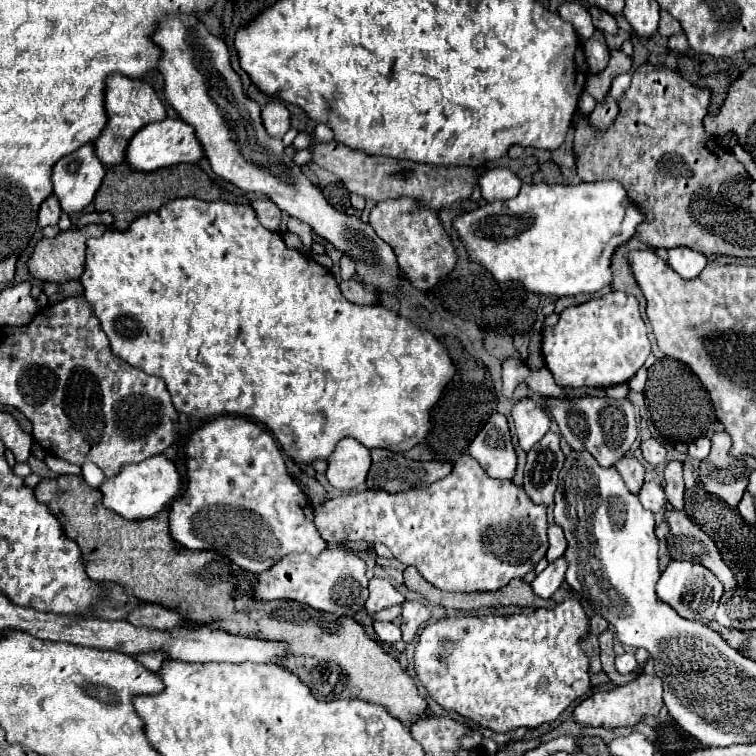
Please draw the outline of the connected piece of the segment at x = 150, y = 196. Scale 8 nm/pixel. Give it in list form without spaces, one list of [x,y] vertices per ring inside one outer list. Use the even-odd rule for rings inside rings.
[[[117,164],[107,170],[103,184],[97,190],[95,210],[111,212],[115,218],[113,226],[117,230],[127,230],[135,218],[159,210],[165,202],[171,202],[175,198],[185,198],[185,196],[197,196],[201,200],[215,200],[219,190],[221,188],[215,182],[211,182],[209,176],[205,176],[205,170],[199,164],[179,164],[179,166],[155,170],[155,172],[133,172],[125,164]]]

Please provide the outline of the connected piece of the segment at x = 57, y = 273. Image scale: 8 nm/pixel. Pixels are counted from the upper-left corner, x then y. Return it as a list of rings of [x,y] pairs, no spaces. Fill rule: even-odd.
[[[89,224],[85,228],[71,228],[67,232],[59,232],[55,238],[43,238],[37,246],[35,252],[29,260],[29,272],[45,282],[69,282],[69,280],[79,280],[83,270],[85,270],[85,240],[87,238],[99,238],[109,230],[109,226],[103,224]]]

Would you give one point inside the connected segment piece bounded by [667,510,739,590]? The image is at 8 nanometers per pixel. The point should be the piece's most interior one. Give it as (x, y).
(686, 542)

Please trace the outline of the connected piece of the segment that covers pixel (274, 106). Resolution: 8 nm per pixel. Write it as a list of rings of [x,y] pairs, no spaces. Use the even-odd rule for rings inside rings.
[[[271,100],[265,106],[261,106],[261,118],[263,118],[263,126],[267,134],[273,138],[283,138],[283,134],[291,128],[289,112],[277,100]]]

